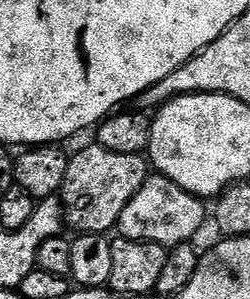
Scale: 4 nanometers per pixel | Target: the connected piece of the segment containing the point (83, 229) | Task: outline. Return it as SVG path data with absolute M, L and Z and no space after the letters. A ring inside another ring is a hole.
M98 145L83 147L67 161L61 198L68 228L80 235L107 235L119 225L121 212L147 180L149 163L143 155L109 153Z

